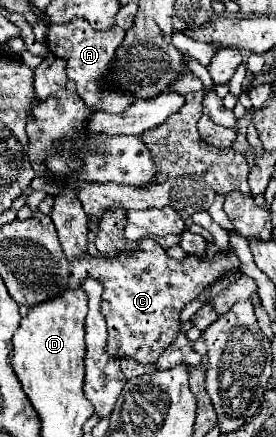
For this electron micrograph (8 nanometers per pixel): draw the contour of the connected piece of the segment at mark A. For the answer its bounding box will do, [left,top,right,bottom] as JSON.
[47,19,135,113]

